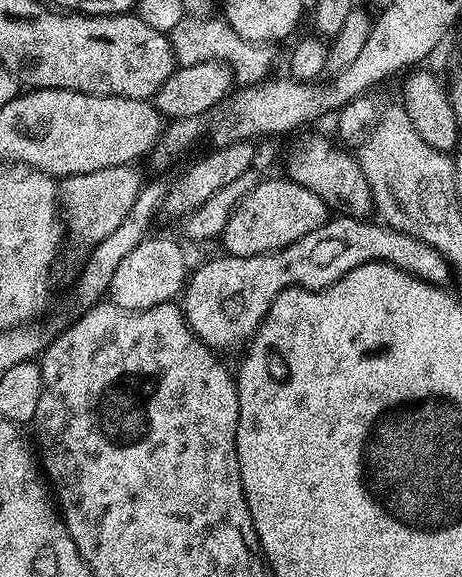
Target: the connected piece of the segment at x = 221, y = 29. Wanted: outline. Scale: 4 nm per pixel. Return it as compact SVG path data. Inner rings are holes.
M213 17L210 19L189 19L184 18L178 21L178 25L174 25L174 29L170 33L172 48L176 54L176 62L179 66L189 67L190 65L202 65L206 61L214 61L216 63L224 63L231 69L235 82L240 85L258 85L269 78L268 70L272 67L276 55L271 46L267 43L251 43L246 41L246 37L238 37L238 33L234 33L234 29L229 25L228 20L223 17Z

